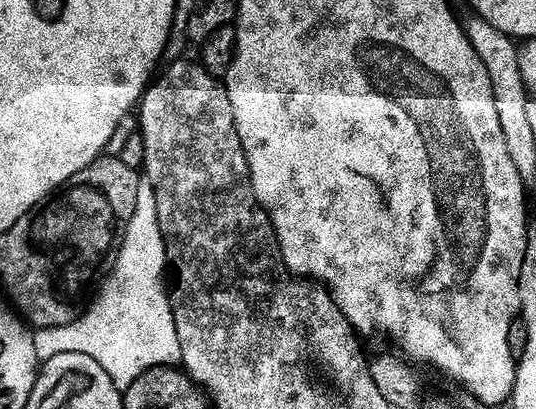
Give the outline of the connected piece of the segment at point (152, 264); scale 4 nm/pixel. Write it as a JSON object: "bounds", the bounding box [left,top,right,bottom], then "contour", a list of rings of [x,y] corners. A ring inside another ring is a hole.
{"bounds":[32,181,180,389],"contour":[[[142,181],[138,185],[138,196],[136,197],[136,209],[132,209],[132,221],[128,221],[128,229],[124,233],[124,241],[120,245],[120,253],[116,257],[116,265],[110,270],[110,274],[106,276],[106,282],[102,284],[100,290],[93,296],[92,302],[87,306],[78,318],[71,323],[65,323],[59,327],[43,327],[35,330],[34,347],[32,343],[32,355],[35,355],[38,361],[52,357],[56,353],[88,353],[88,357],[92,357],[92,361],[96,361],[100,365],[100,369],[104,369],[104,373],[108,373],[108,377],[112,377],[112,381],[120,389],[125,389],[128,385],[132,385],[132,381],[136,381],[136,377],[140,377],[139,371],[134,371],[134,367],[164,367],[167,365],[177,364],[180,360],[180,341],[176,341],[176,325],[174,324],[174,308],[172,306],[171,296],[168,294],[168,279],[162,274],[167,274],[168,264],[166,261],[166,246],[162,240],[160,233],[160,225],[156,217],[156,201],[149,183]]]}

